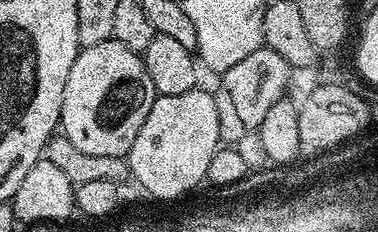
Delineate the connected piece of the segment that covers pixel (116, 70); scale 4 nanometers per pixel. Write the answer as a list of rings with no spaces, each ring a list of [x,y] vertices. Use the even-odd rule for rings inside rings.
[[[113,38],[100,45],[81,48],[76,61],[72,61],[72,69],[68,72],[68,82],[64,84],[61,134],[66,135],[68,141],[72,141],[76,149],[80,149],[80,153],[88,153],[96,157],[129,156],[132,141],[136,141],[136,133],[140,133],[140,125],[144,125],[155,98],[152,77],[148,77],[148,69],[139,52],[120,45]]]

